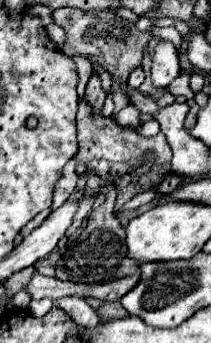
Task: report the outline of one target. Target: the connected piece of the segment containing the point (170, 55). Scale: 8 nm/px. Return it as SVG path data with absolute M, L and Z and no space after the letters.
M160 41L154 49L152 61L151 79L154 87L164 89L172 79L178 77L180 65L178 65L178 55L172 43Z

